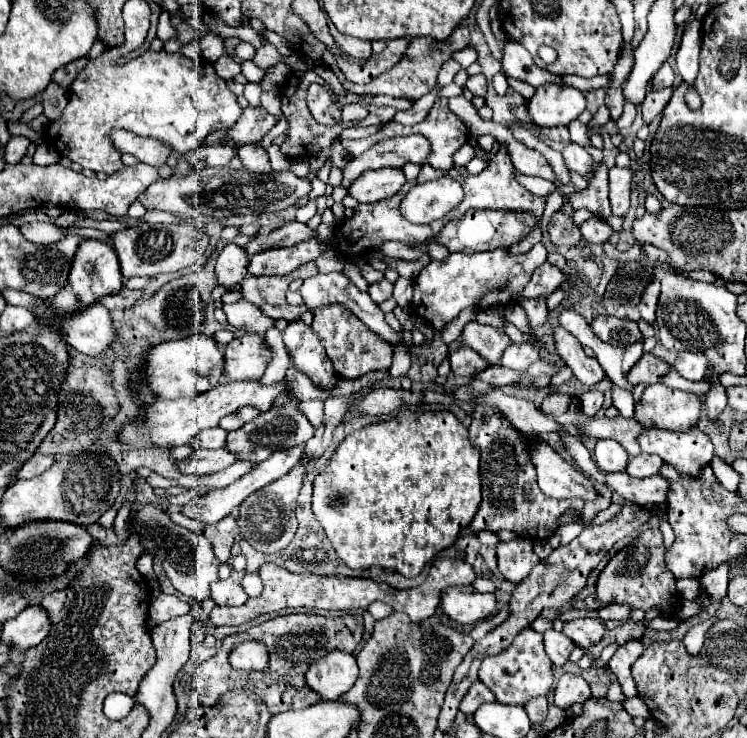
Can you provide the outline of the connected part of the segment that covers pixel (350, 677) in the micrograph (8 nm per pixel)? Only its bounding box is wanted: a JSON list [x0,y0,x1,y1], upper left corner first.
[306,650,358,700]

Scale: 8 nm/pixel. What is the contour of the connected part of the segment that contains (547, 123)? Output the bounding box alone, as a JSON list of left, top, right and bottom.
[528,84,586,128]

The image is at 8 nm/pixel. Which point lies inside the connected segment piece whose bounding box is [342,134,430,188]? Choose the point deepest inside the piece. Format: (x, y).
(393, 153)

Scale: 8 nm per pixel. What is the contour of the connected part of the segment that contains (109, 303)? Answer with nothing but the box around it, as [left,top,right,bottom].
[98,288,142,310]

